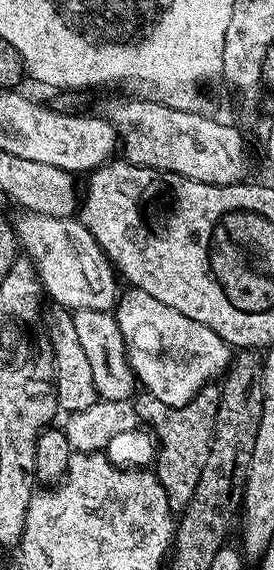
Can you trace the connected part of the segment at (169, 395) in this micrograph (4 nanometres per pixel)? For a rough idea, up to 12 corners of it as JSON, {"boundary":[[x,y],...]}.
{"boundary":[[132,287],[115,316],[140,388],[191,403],[231,347]]}

